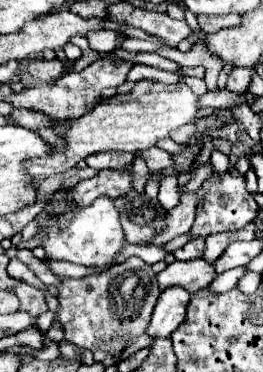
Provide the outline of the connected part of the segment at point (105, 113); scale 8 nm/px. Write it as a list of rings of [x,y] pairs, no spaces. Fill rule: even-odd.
[[[138,81],[128,95],[116,95],[110,101],[100,101],[90,113],[82,115],[80,119],[72,119],[72,127],[64,135],[66,151],[52,147],[48,159],[32,159],[24,163],[24,167],[32,177],[50,177],[76,167],[78,161],[100,151],[146,151],[156,147],[158,139],[170,137],[178,127],[194,121],[200,111],[198,101],[200,97],[194,95],[186,83],[166,85],[154,81]]]

